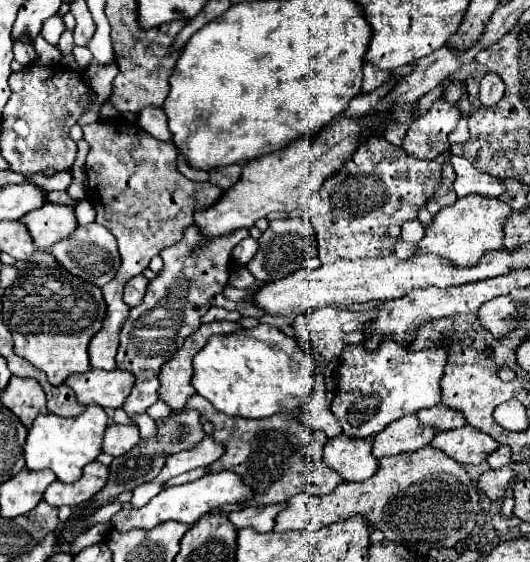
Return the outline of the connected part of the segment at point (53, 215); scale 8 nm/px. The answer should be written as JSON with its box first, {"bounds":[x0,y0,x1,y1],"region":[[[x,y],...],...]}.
{"bounds":[20,203,78,251],"region":[[[46,203],[42,209],[26,213],[20,221],[28,227],[34,245],[46,251],[52,249],[54,243],[70,237],[70,233],[78,227],[74,207],[54,203]]]}

